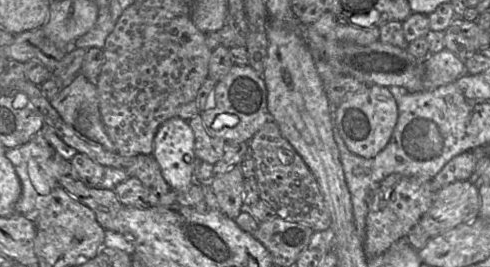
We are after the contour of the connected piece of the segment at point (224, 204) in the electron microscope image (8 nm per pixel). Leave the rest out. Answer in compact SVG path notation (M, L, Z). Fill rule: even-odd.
M240 165L226 173L214 175L210 180L210 187L216 195L220 210L231 219L236 219L245 210L244 180Z

